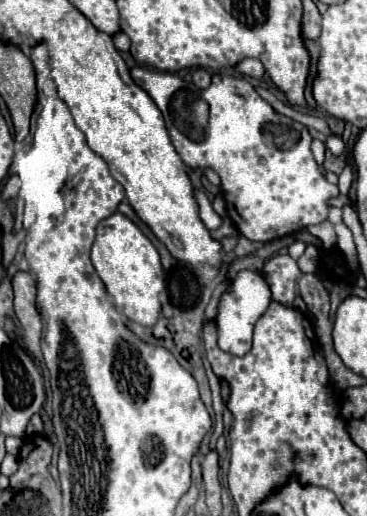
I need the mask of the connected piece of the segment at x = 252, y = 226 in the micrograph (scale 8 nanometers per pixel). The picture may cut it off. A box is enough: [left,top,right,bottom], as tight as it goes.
[131,65,339,243]

